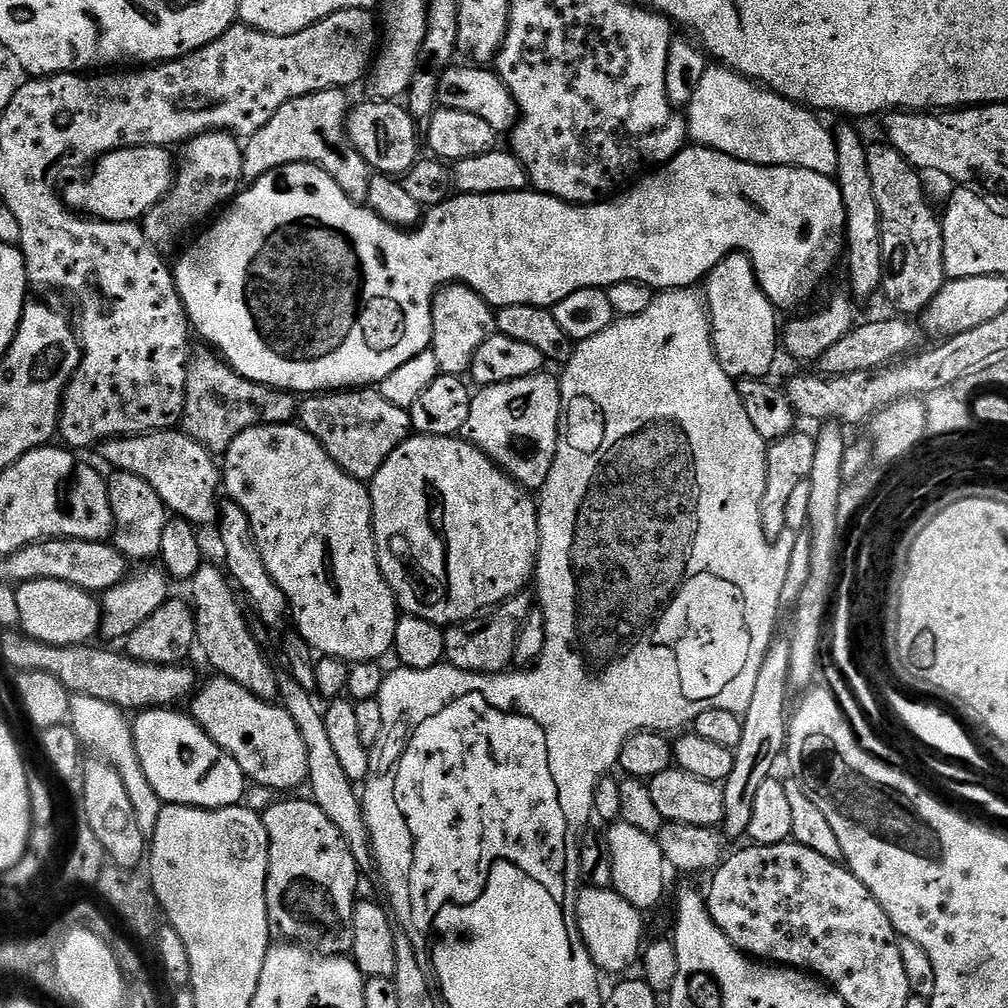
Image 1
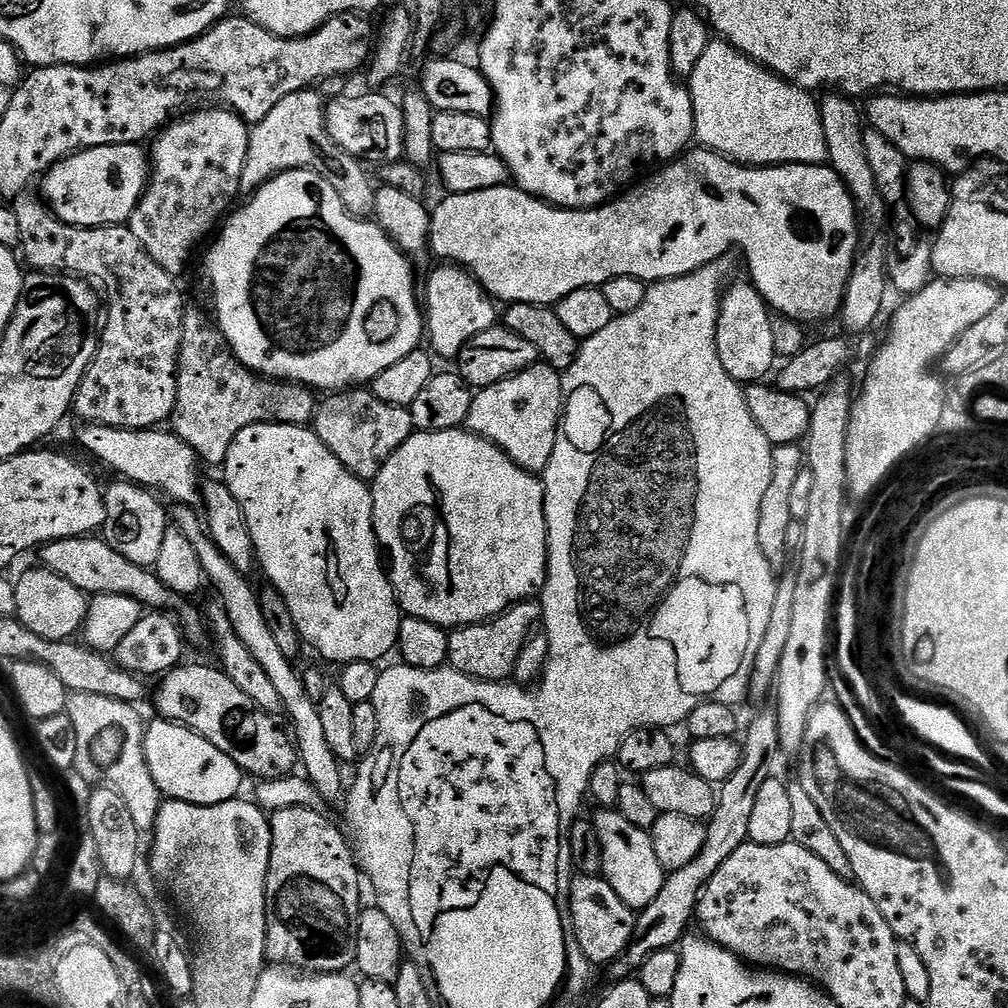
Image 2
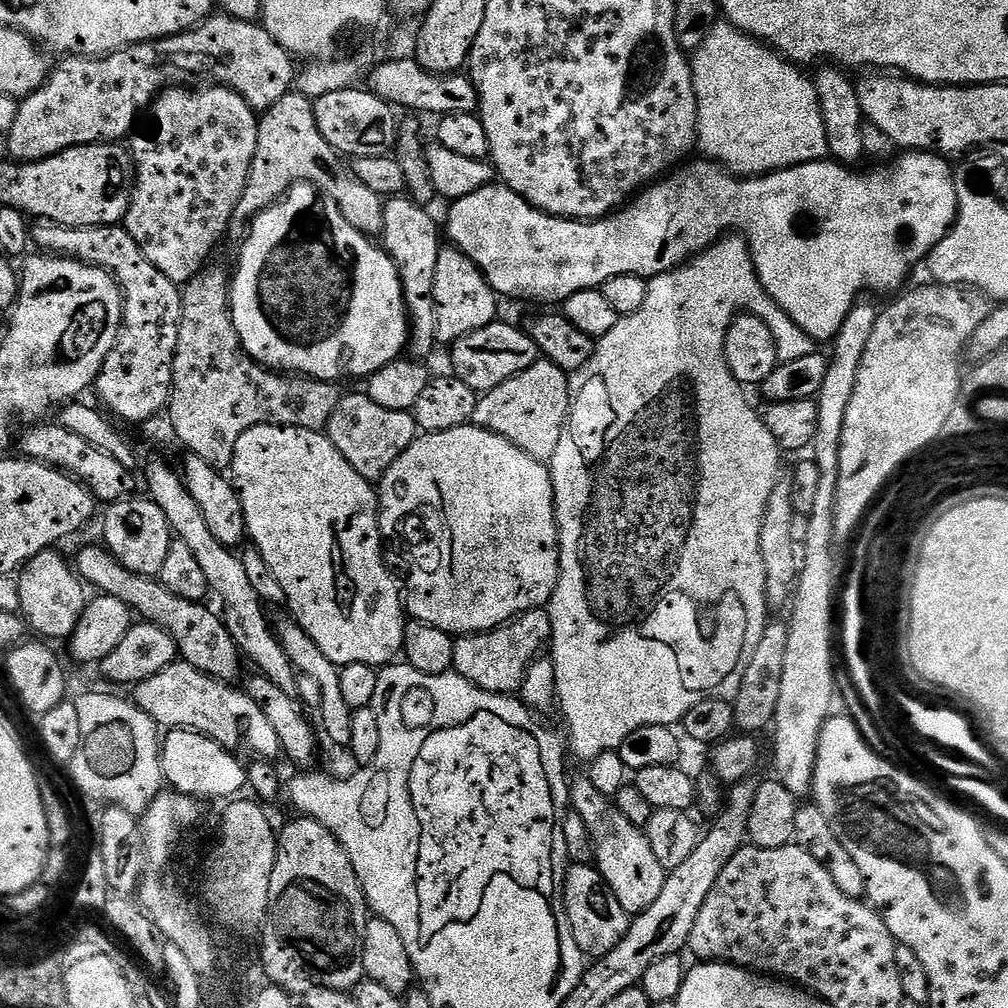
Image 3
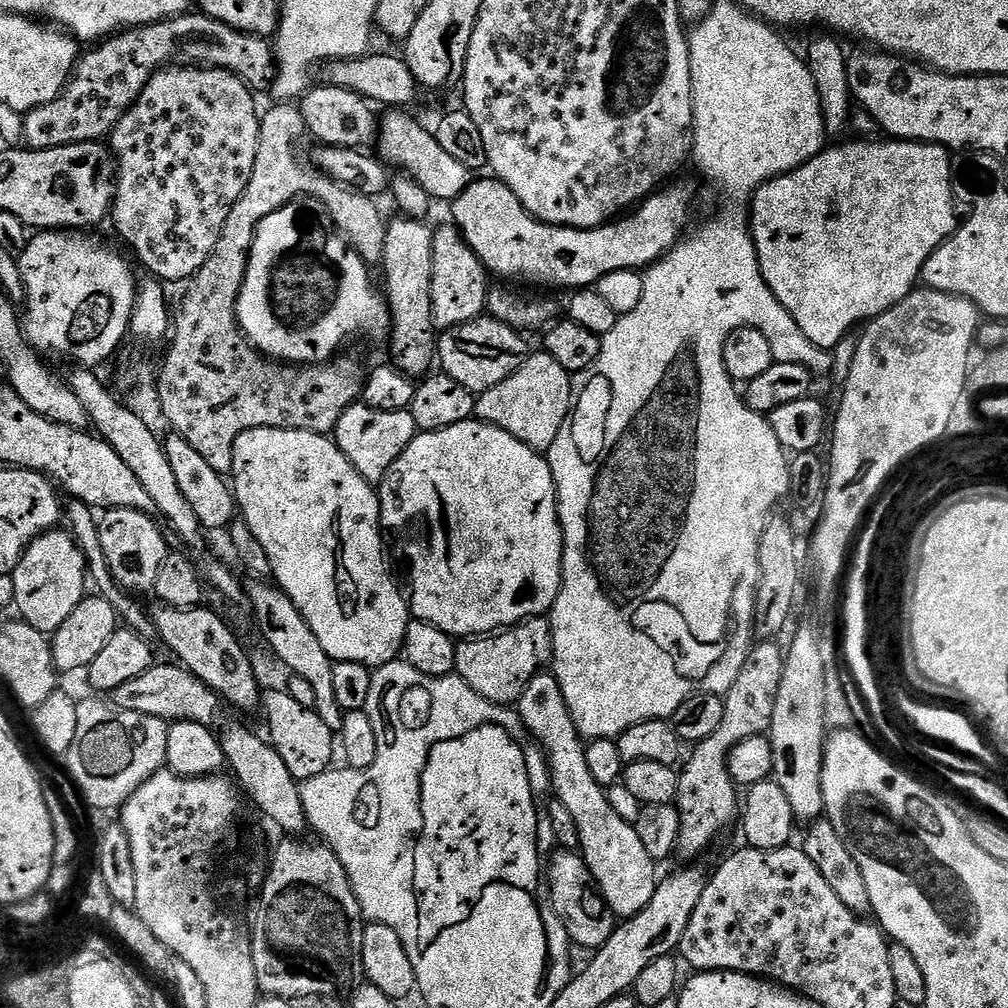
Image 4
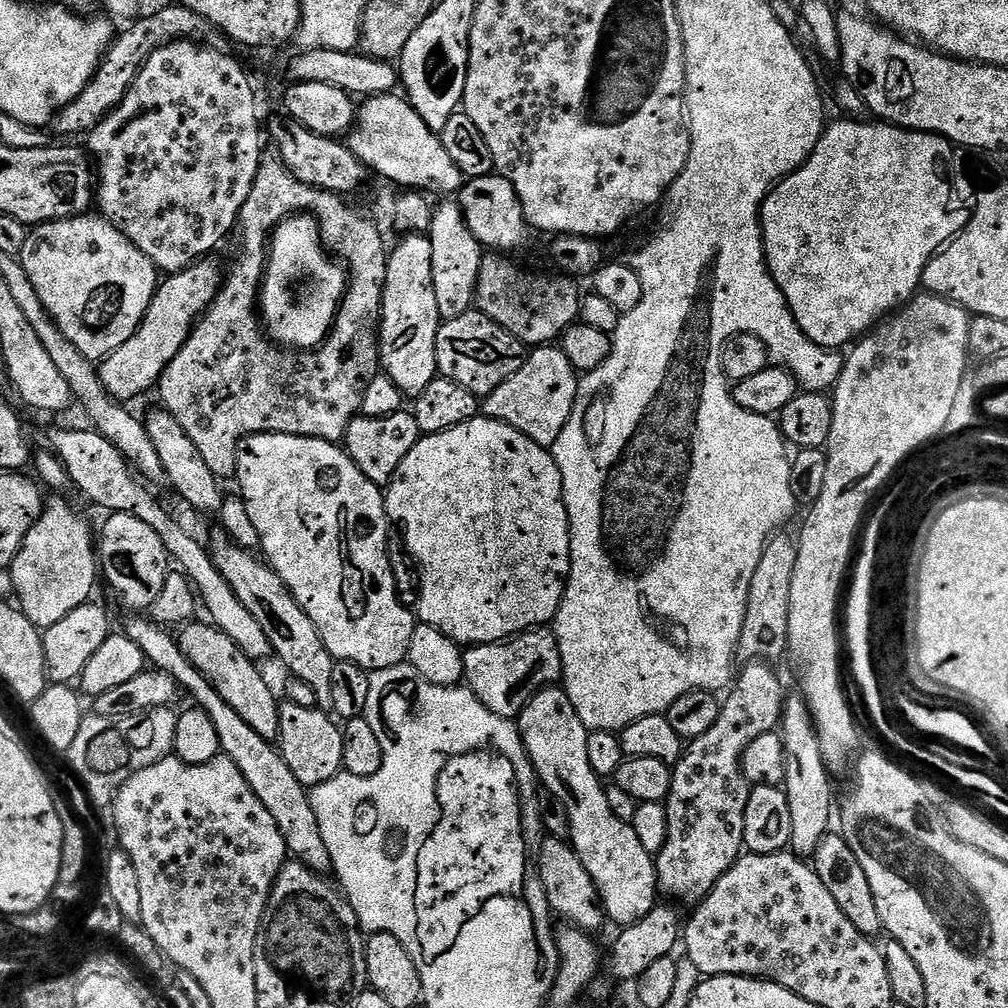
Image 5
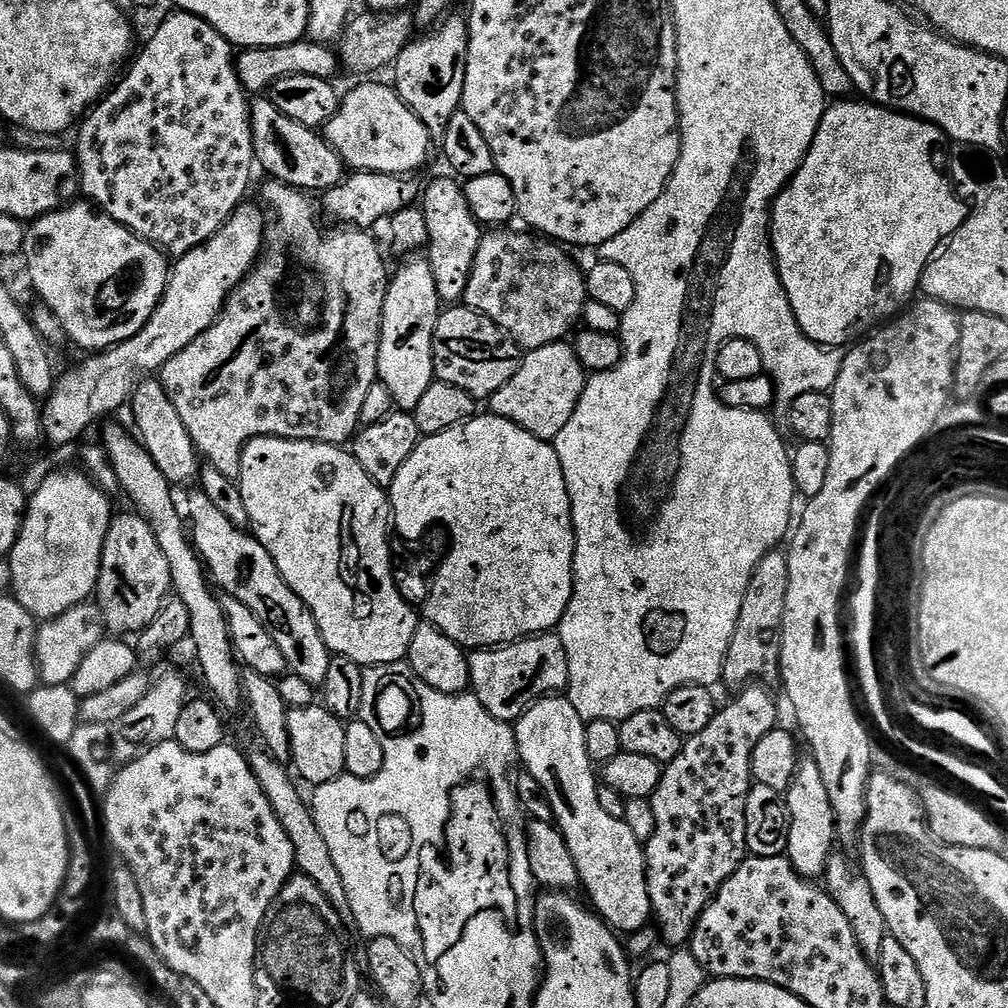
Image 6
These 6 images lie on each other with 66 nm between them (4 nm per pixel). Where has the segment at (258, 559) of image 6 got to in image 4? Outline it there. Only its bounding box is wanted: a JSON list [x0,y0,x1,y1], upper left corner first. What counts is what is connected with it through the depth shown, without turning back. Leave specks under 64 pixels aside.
[247,582,345,734]

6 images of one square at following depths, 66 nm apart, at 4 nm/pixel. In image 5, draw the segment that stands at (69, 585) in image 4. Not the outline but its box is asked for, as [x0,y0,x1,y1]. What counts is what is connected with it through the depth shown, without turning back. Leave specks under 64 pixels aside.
[12,498,98,630]

